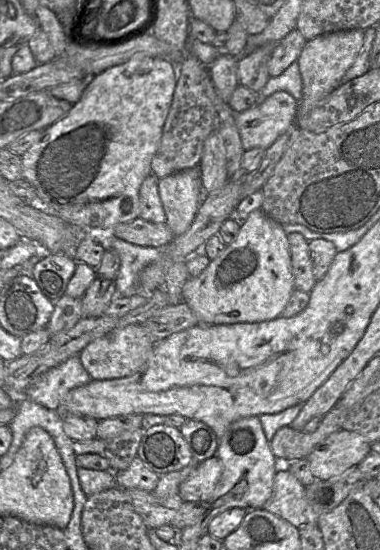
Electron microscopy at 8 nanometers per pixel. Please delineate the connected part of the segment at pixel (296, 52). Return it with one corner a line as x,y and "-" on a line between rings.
294,28
283,39
273,46
271,57
268,61
270,77
282,74
293,62
297,62
307,40
297,28

